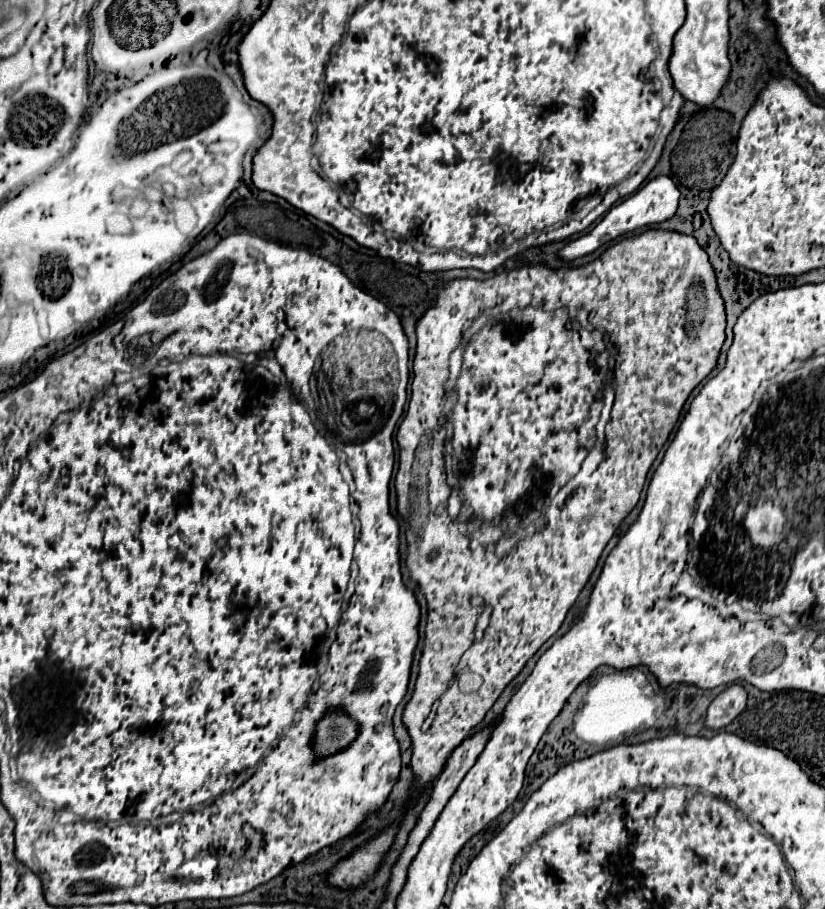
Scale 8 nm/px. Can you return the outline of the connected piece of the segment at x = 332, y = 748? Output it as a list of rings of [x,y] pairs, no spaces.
[[[334,707],[324,713],[324,717],[316,723],[312,735],[312,749],[318,757],[332,757],[348,749],[360,733],[358,723],[342,709]]]

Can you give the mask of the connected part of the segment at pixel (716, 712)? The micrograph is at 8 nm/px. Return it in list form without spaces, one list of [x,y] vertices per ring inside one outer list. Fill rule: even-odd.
[[[734,683],[710,703],[704,725],[712,731],[720,731],[728,727],[744,709],[746,709],[746,691],[742,689],[742,685]]]

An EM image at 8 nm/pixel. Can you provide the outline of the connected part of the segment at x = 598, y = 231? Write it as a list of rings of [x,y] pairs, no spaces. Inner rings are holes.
[[[660,175],[660,177],[654,177],[650,179],[644,187],[640,187],[634,195],[622,199],[620,203],[616,203],[604,217],[602,221],[586,235],[580,235],[578,239],[570,241],[558,255],[564,259],[564,261],[572,261],[576,257],[584,257],[592,251],[596,251],[600,245],[620,237],[620,235],[626,235],[630,231],[636,231],[640,227],[648,227],[648,225],[654,225],[654,223],[662,223],[664,219],[670,219],[678,207],[678,197],[680,197],[680,191],[678,187],[674,185],[674,181],[666,175]]]

